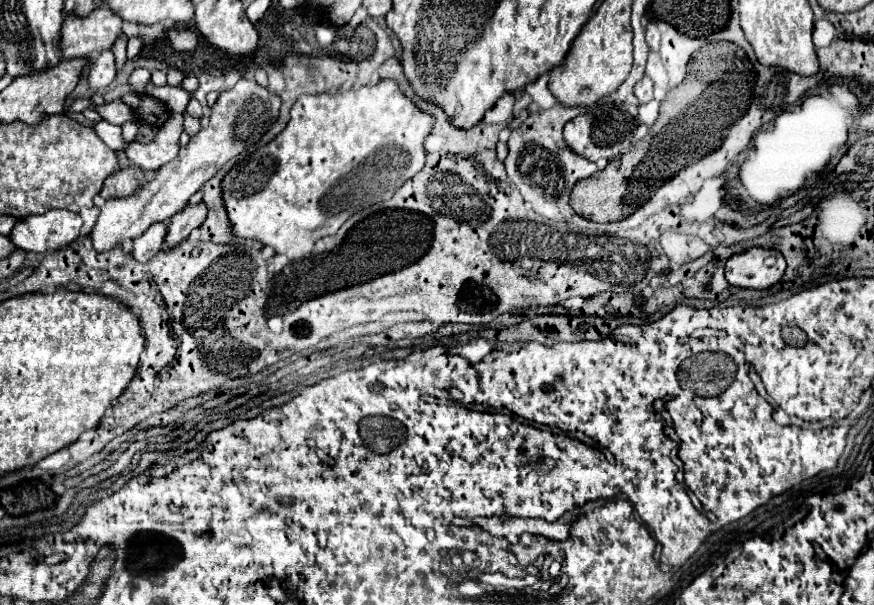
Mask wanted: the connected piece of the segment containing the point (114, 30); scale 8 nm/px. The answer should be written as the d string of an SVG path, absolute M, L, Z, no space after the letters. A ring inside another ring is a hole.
M100 6L90 12L88 18L80 20L80 16L64 16L64 24L60 30L60 52L62 58L78 58L78 56L94 56L100 50L112 48L116 36L122 32L122 20L110 8Z

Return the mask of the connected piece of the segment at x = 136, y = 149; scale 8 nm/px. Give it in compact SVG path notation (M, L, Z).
M170 112L168 122L158 130L156 138L148 144L140 144L140 142L132 142L128 144L128 148L124 148L124 154L128 156L128 160L142 168L142 170L158 170L162 164L170 162L178 150L180 150L180 134L182 134L182 114Z

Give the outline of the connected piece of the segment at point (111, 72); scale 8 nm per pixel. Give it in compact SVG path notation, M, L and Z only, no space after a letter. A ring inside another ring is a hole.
M100 52L100 56L94 58L90 64L88 82L92 88L106 88L116 76L116 58L114 52Z

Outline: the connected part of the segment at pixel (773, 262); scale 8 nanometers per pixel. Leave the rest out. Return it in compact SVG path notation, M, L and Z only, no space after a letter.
M746 248L726 262L726 280L740 288L770 288L786 270L786 260L776 248Z

